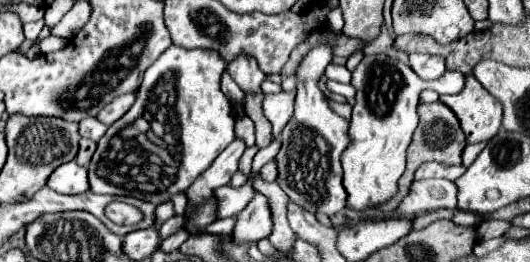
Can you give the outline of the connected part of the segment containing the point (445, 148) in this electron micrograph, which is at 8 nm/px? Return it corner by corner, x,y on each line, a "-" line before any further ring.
434,101
434,103
420,103
418,105
418,115
420,115
420,123
414,131
414,137
412,137
412,143
408,147
408,163
406,163
406,171
400,179
400,191
394,199
390,199
382,211
388,211
388,213
394,213
396,207
402,203
402,199
408,195
410,191
410,183
414,181
414,171
418,169
418,165
422,165
424,161
442,161
446,165
460,165
460,153
466,145
466,137
460,129
460,123
456,119
456,115
440,101

